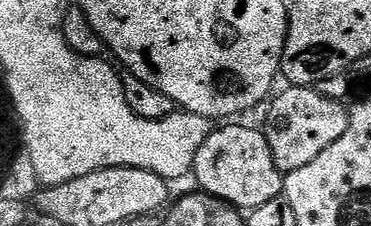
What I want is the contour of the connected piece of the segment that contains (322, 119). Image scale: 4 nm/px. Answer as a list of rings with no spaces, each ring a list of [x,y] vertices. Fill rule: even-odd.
[[[284,87],[278,93],[267,106],[268,118],[262,124],[262,132],[268,140],[270,155],[274,155],[274,167],[287,175],[298,171],[298,167],[306,167],[306,163],[318,159],[330,143],[342,139],[348,126],[349,110],[343,109],[345,106],[341,102],[326,99],[316,87]]]

